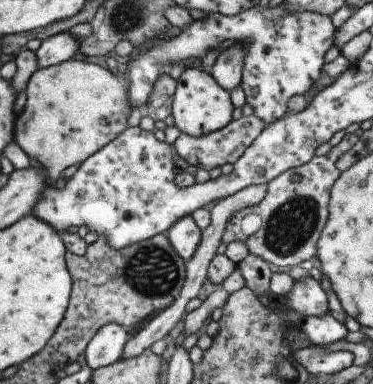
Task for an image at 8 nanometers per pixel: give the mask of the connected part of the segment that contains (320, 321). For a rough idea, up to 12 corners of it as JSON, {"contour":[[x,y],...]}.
{"contour":[[329,313],[300,322],[312,345],[341,340],[347,330]]}

